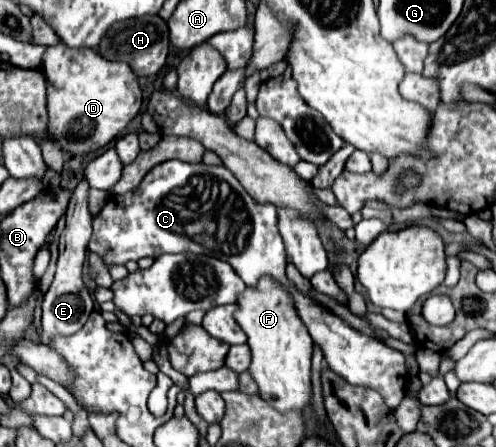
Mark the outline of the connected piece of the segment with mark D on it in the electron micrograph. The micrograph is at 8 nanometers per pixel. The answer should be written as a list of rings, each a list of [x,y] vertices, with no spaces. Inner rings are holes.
[[[49,46],[43,54],[43,74],[47,78],[47,130],[59,148],[71,156],[107,146],[141,108],[141,88],[131,68],[99,58],[93,48]]]

